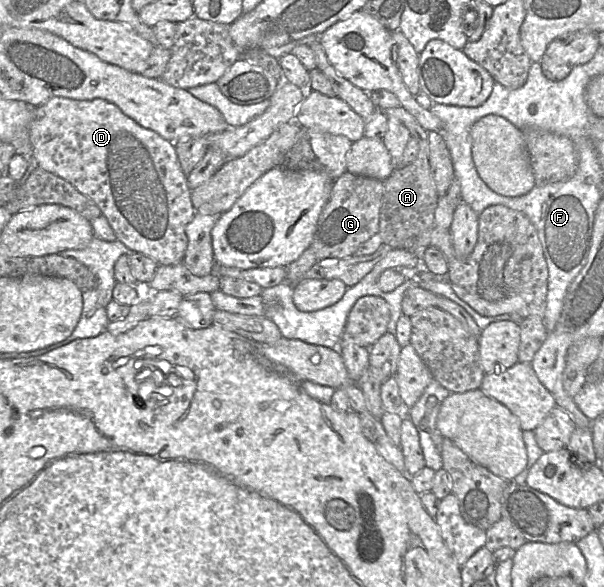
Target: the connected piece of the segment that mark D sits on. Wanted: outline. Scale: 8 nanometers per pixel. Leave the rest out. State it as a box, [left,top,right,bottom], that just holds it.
[29,97,196,265]

